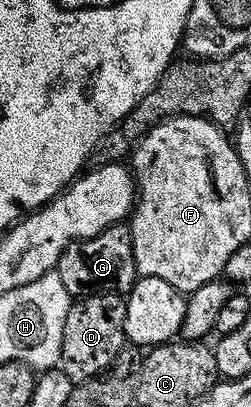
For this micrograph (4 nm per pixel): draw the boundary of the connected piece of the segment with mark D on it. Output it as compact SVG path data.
M94 292L92 296L83 296L70 303L67 322L63 322L63 346L59 365L67 378L80 382L97 376L113 361L115 354L126 347L125 304L126 297L119 292Z

